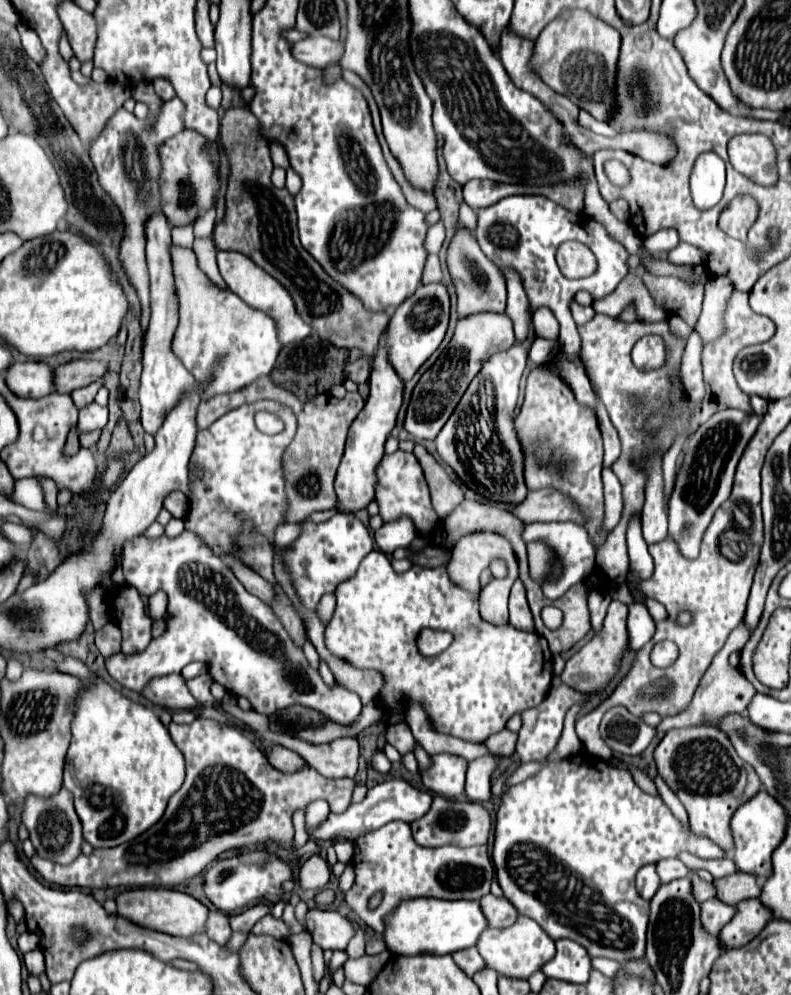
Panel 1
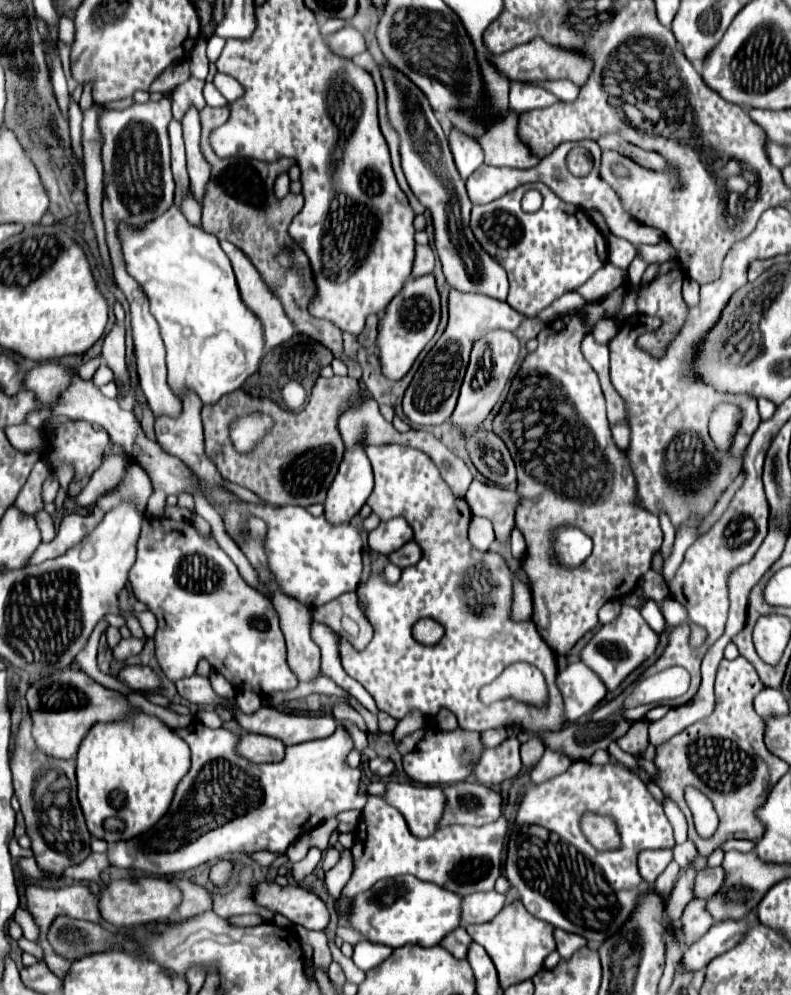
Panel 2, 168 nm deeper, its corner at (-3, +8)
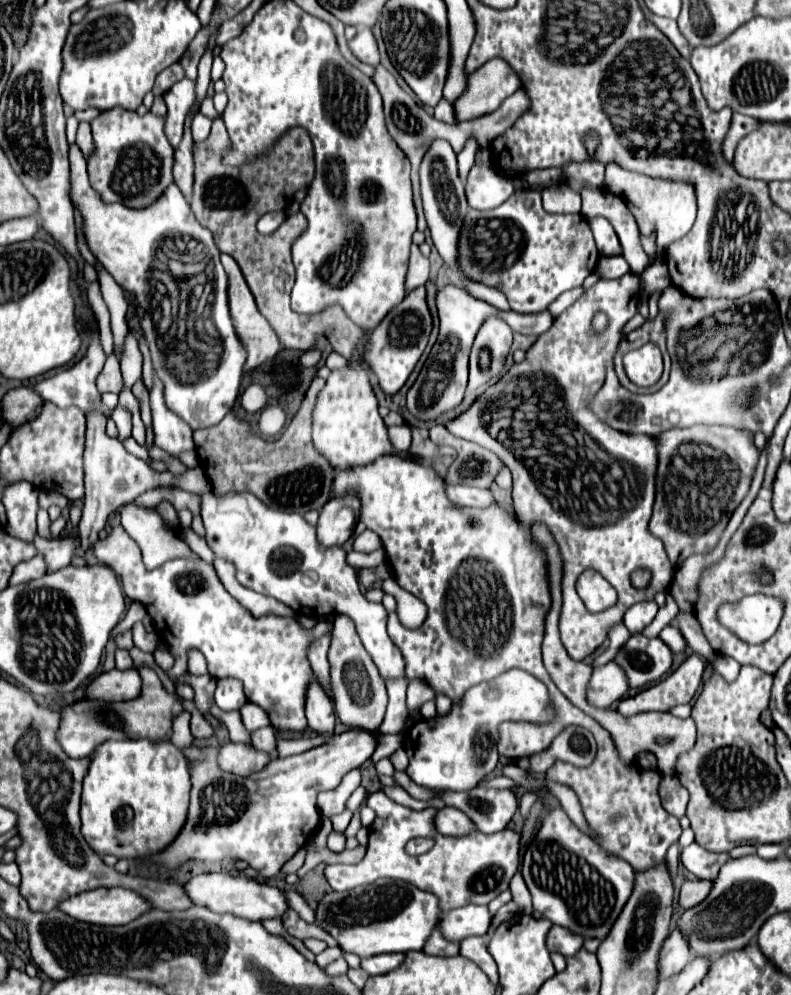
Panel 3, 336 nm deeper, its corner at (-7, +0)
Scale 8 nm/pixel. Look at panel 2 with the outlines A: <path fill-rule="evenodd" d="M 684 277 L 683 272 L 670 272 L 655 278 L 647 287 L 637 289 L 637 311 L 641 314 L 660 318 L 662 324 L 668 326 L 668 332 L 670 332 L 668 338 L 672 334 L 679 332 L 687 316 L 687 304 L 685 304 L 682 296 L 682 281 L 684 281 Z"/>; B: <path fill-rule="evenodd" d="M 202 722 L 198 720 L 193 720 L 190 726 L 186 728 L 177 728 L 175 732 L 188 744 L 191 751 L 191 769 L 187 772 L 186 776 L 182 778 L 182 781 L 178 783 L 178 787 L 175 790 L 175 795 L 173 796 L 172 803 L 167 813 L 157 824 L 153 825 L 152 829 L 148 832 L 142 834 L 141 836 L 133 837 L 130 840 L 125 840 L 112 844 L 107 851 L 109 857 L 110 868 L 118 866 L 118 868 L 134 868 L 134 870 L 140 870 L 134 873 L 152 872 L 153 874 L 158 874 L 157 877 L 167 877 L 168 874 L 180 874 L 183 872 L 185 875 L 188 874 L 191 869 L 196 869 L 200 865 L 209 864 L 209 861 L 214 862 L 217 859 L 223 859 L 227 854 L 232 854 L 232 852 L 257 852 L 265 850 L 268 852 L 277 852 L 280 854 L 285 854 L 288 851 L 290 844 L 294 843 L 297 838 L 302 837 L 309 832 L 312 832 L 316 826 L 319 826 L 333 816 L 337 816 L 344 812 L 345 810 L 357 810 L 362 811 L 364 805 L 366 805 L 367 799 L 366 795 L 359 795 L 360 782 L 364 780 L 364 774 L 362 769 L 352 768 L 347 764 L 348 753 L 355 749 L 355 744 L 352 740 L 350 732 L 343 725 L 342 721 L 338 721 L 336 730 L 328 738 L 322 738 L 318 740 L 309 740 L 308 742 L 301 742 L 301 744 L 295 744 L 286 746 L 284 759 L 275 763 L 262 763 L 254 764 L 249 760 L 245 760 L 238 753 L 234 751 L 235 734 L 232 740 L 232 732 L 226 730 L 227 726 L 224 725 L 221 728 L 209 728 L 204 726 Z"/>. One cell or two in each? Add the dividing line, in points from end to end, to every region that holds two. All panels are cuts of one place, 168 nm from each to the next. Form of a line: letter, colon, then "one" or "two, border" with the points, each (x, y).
A: one
B: one

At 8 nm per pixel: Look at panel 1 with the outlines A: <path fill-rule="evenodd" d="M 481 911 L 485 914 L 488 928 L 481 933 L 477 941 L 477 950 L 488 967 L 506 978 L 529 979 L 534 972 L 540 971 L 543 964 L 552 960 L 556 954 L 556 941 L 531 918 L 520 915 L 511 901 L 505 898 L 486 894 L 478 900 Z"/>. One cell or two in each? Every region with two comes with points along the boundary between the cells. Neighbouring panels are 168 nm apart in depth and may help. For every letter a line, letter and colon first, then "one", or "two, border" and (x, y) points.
A: two, border (520, 915), (511, 925), (488, 928)

